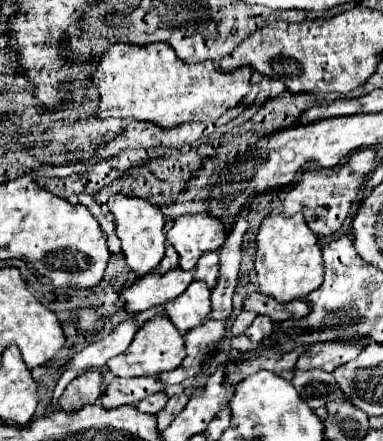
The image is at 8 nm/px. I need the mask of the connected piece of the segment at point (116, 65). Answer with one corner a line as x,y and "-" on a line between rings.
114,43
92,73
92,83
100,93
96,117
132,117
158,127
176,127
190,121
212,123
246,97
252,89
252,73
248,67
230,73
218,71
210,61
188,65
166,43
150,43
146,47

